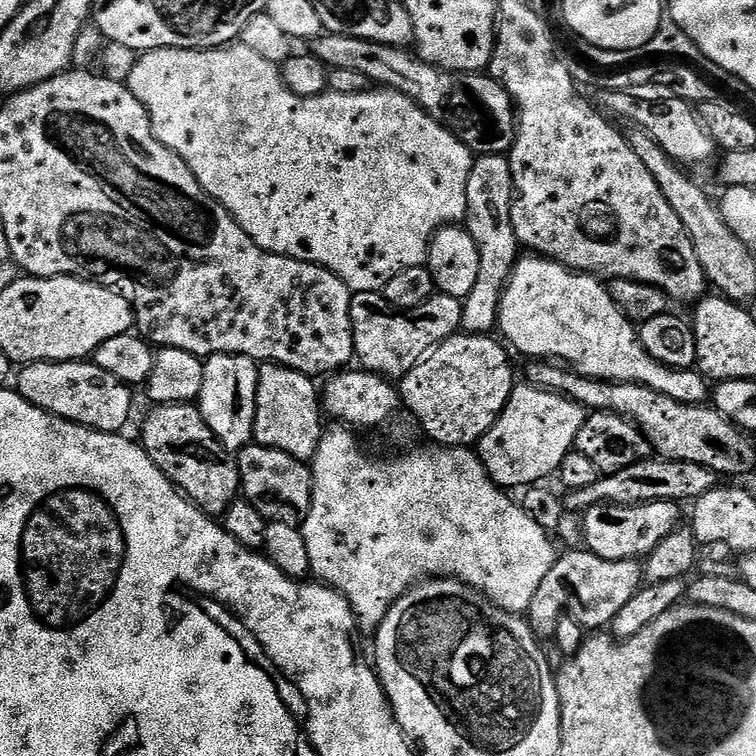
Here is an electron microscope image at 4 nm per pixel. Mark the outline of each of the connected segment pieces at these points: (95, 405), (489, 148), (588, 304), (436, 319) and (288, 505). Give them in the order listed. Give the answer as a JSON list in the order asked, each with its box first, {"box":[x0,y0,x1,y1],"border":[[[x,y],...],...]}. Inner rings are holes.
[{"box":[14,360,132,434],"border":[[[39,360],[36,364],[23,365],[14,376],[15,391],[20,393],[26,402],[46,410],[63,420],[93,428],[95,432],[114,432],[117,434],[125,431],[128,419],[132,416],[132,392],[129,385],[124,384],[114,374],[106,374],[95,362],[49,362]]]},{"box":[311,34,516,156],"border":[[[321,34],[311,41],[311,55],[317,56],[329,69],[355,70],[358,74],[366,74],[366,78],[381,88],[393,88],[395,92],[406,94],[430,118],[434,118],[443,127],[448,128],[476,156],[502,156],[512,151],[512,143],[516,141],[516,106],[510,94],[500,85],[499,80],[487,74],[461,75],[458,72],[447,72],[437,68],[419,56],[413,54],[407,47],[395,48],[389,44],[366,42],[353,36],[334,36]]]},{"box":[498,254,710,404],"border":[[[524,254],[517,259],[515,266],[512,268],[512,277],[508,279],[508,285],[506,285],[504,293],[500,296],[498,332],[501,332],[499,335],[503,337],[513,349],[516,347],[517,350],[524,355],[524,358],[563,362],[567,367],[571,368],[572,371],[582,374],[583,376],[589,376],[595,380],[614,380],[617,384],[641,384],[650,390],[658,390],[658,394],[666,394],[670,398],[674,398],[683,404],[704,404],[710,396],[709,381],[705,380],[699,372],[687,368],[667,368],[665,364],[658,363],[654,358],[650,358],[650,354],[646,354],[646,350],[642,346],[638,335],[637,325],[633,324],[631,320],[628,320],[626,314],[622,314],[622,310],[618,310],[618,306],[614,306],[614,298],[610,298],[607,287],[605,287],[597,277],[586,272],[573,272],[572,269],[567,268],[565,264],[560,264],[556,260],[547,260],[544,256]]]},{"box":[350,292,463,381],"border":[[[357,292],[350,306],[355,363],[365,372],[399,381],[443,340],[449,340],[461,331],[463,313],[461,300],[443,294],[433,295],[432,299],[414,309],[414,314],[409,314],[390,306],[380,292]]]},{"box":[236,442,312,525],"border":[[[253,442],[238,453],[236,464],[240,467],[243,499],[248,500],[258,514],[265,516],[269,522],[303,525],[312,505],[312,470],[305,461]]]}]

